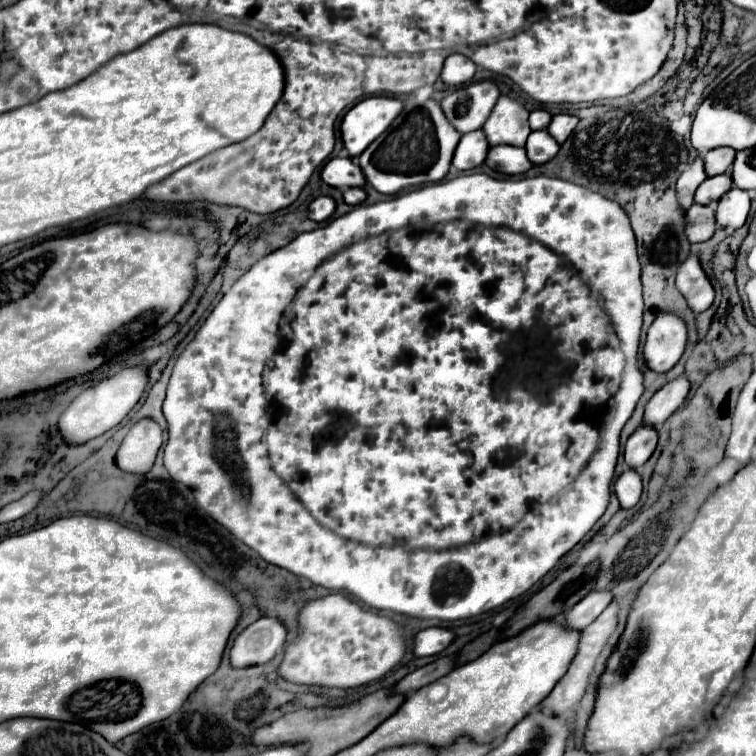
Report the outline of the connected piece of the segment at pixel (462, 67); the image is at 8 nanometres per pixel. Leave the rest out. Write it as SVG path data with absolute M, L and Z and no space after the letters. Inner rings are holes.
M450 55L444 61L444 69L442 69L440 79L446 85L462 85L474 77L474 71L476 71L476 65L472 59L464 57L464 55Z

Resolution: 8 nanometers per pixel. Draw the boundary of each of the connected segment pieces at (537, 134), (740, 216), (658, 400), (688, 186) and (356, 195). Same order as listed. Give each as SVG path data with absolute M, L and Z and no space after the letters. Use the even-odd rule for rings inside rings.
M532 131L528 141L526 141L526 153L528 159L536 165L550 161L556 153L558 153L558 143L554 141L554 137L548 131Z
M732 187L728 193L722 195L718 201L718 211L716 211L716 223L720 227L742 227L750 211L750 195L742 189Z
M684 375L670 381L668 385L664 385L648 401L646 411L644 411L644 423L648 423L654 429L658 425L662 425L684 403L688 391L690 391L690 383L688 383L688 379Z
M702 155L680 175L678 183L676 183L676 197L678 197L678 205L682 207L682 211L688 211L688 207L694 203L694 193L698 189L698 185L706 179L704 173L704 161Z
M346 189L344 191L344 203L348 203L348 205L360 205L360 203L364 203L364 199L366 199L364 189Z

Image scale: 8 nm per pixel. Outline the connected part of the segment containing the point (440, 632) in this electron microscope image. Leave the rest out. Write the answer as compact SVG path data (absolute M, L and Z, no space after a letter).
M430 627L416 635L414 639L414 655L426 657L426 655L438 655L444 651L452 641L456 639L456 633L452 629L444 627Z

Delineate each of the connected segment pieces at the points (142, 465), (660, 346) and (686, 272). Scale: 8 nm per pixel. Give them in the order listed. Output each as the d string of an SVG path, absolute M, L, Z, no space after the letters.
M140 419L126 433L116 453L116 465L128 473L148 473L162 441L162 429L154 419Z
M658 315L646 335L644 363L656 373L666 373L684 353L684 345L686 323L682 323L678 315Z
M688 255L686 263L682 263L682 267L678 269L676 287L694 313L706 311L714 301L714 289L694 255Z

